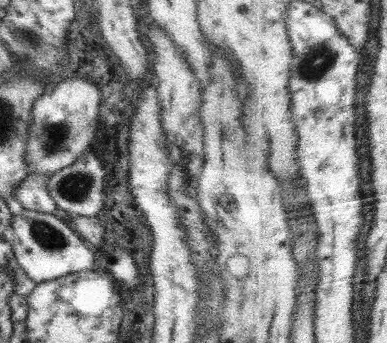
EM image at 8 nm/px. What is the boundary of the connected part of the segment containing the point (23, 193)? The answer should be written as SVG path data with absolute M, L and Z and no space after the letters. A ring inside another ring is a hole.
M29 174L16 189L16 204L23 209L54 214L56 203L48 192L48 176Z

